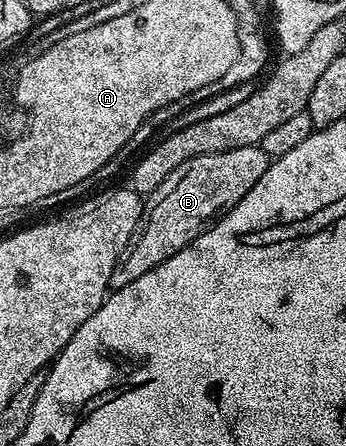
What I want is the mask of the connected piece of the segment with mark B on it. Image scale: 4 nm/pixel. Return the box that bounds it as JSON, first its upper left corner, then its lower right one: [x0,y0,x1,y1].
[110,145,269,289]

